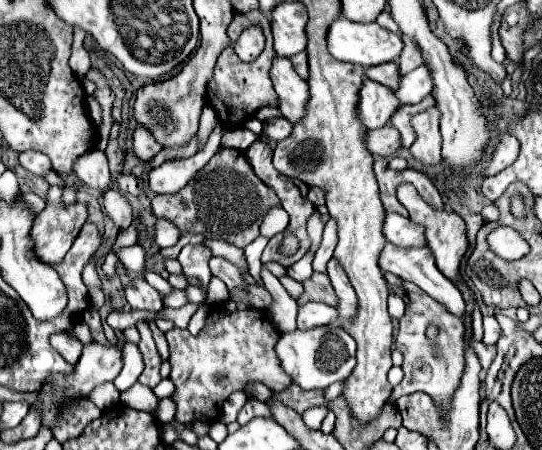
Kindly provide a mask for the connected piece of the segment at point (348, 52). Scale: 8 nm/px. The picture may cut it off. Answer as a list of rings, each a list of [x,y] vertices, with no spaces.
[[[336,17],[332,21],[332,25],[328,27],[328,35],[326,35],[326,43],[328,43],[328,53],[340,61],[348,61],[348,63],[356,63],[362,67],[372,67],[372,65],[380,65],[386,61],[396,61],[404,43],[400,39],[400,35],[380,27],[378,23],[354,23],[350,19],[344,17]]]

